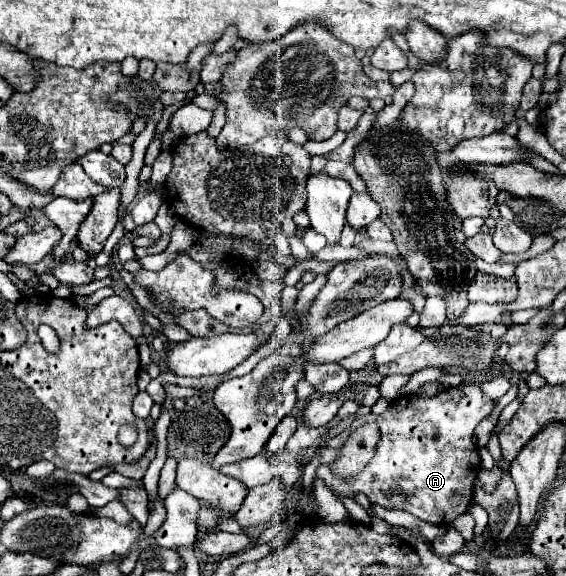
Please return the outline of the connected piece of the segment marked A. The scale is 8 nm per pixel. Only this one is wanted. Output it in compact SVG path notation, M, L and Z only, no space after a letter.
M461 384L457 388L445 388L435 396L409 394L395 398L387 410L373 420L381 426L381 440L377 444L377 454L373 462L349 482L337 484L337 494L353 498L355 494L365 494L371 504L377 504L387 510L405 510L413 516L427 520L437 526L449 526L457 516L465 514L473 502L473 486L477 472L481 468L479 450L473 442L473 432L477 424L491 414L495 402L481 392L479 386Z

